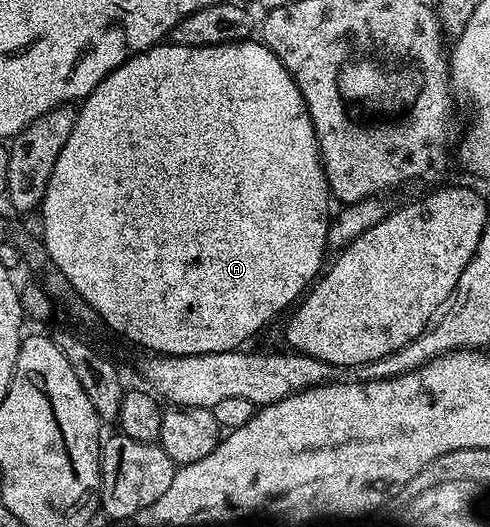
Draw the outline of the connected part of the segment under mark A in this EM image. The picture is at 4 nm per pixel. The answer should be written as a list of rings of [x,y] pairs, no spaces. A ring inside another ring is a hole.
[[[260,40],[227,42],[220,43],[218,46],[207,47],[183,47],[170,41],[168,44],[158,44],[149,50],[133,54],[123,64],[119,64],[119,68],[111,71],[80,103],[75,128],[71,128],[71,136],[67,136],[67,144],[63,144],[63,152],[59,152],[59,158],[55,160],[55,164],[51,168],[51,178],[47,180],[47,192],[41,201],[39,215],[41,214],[41,226],[45,229],[43,241],[51,260],[55,262],[64,276],[67,276],[67,280],[71,282],[75,291],[79,292],[79,296],[87,304],[91,304],[91,307],[101,317],[102,323],[106,327],[109,325],[115,333],[122,334],[127,341],[134,342],[135,345],[142,346],[145,350],[153,350],[149,352],[154,355],[176,356],[178,354],[227,352],[244,347],[248,338],[255,337],[276,314],[283,313],[282,315],[284,315],[308,291],[318,275],[322,273],[323,263],[326,261],[325,250],[327,251],[331,221],[329,202],[331,203],[329,181],[325,178],[325,167],[321,164],[321,151],[317,149],[317,137],[309,109],[305,107],[305,101],[291,76],[291,72],[287,72],[287,68],[283,68],[279,56],[275,56],[275,52],[271,52],[271,48],[267,48],[264,42]]]

